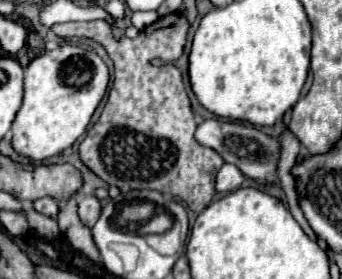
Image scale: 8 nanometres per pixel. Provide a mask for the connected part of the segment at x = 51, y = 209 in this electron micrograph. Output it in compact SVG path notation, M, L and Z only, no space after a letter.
M40 198L40 200L36 200L34 202L34 210L38 210L40 214L46 214L50 218L56 218L58 212L60 212L56 200L52 200L52 198Z

